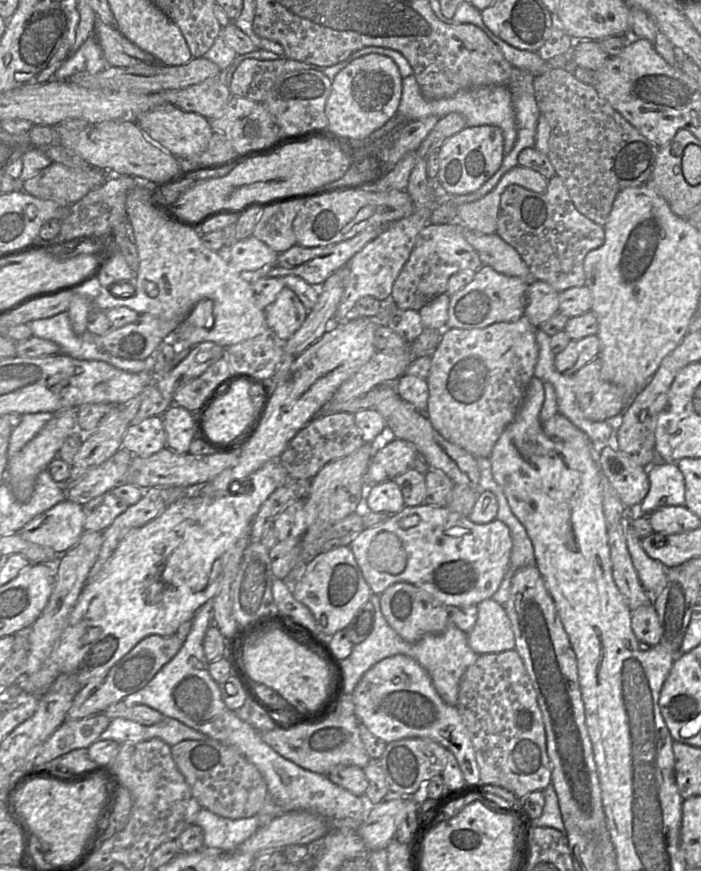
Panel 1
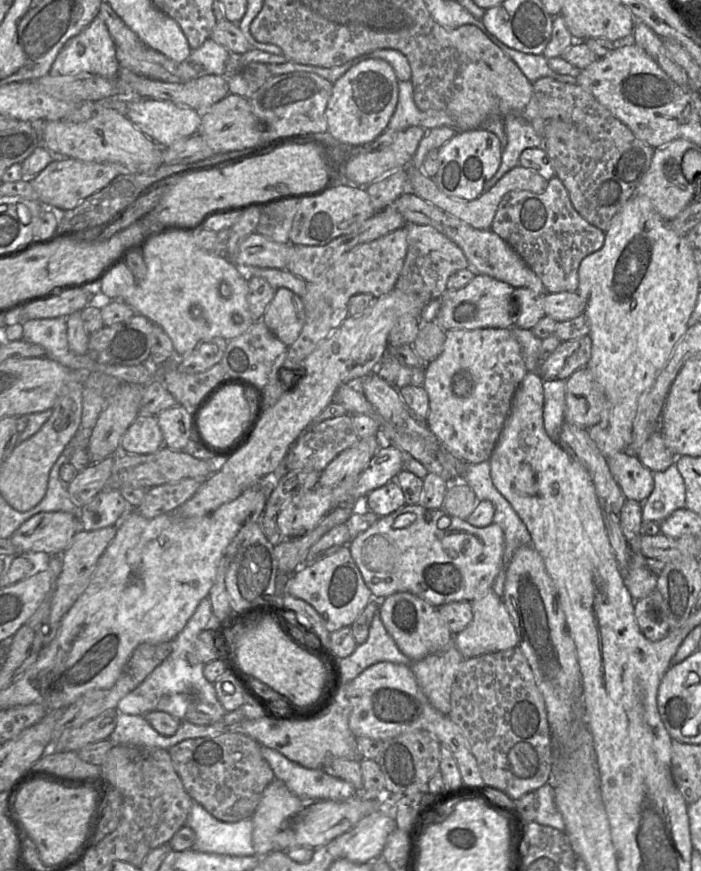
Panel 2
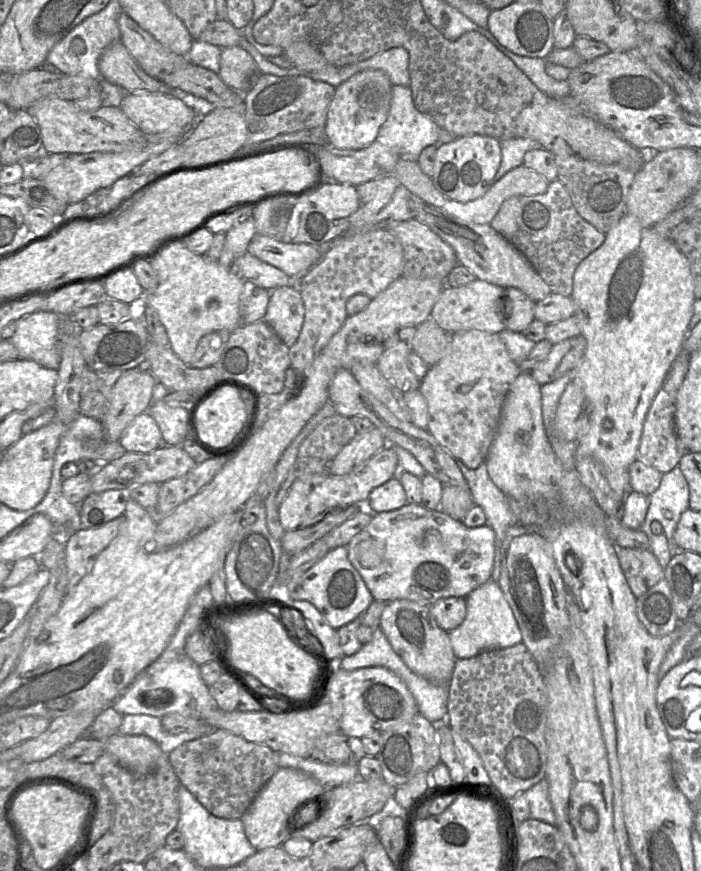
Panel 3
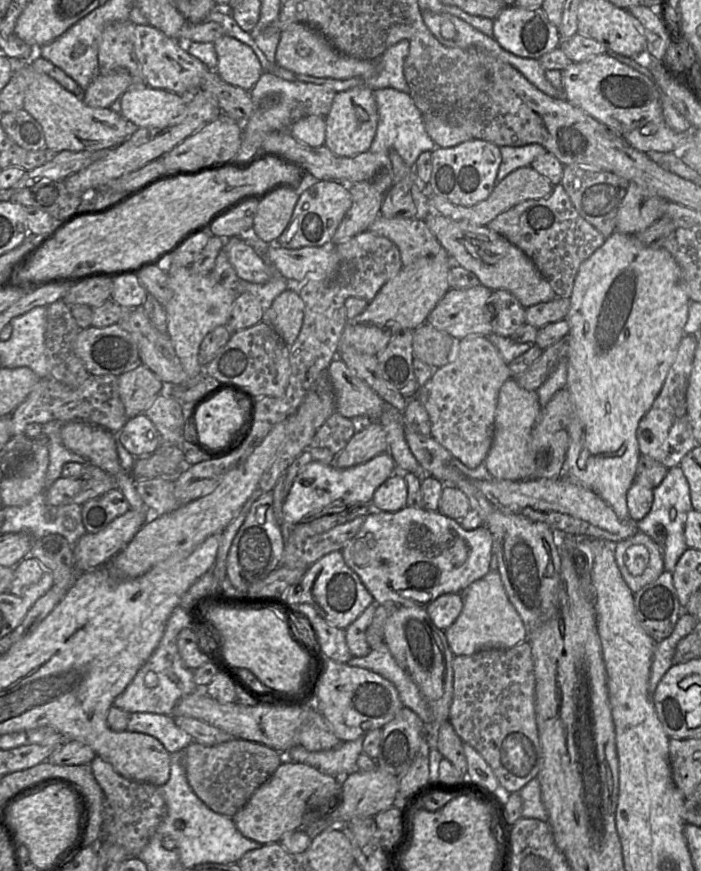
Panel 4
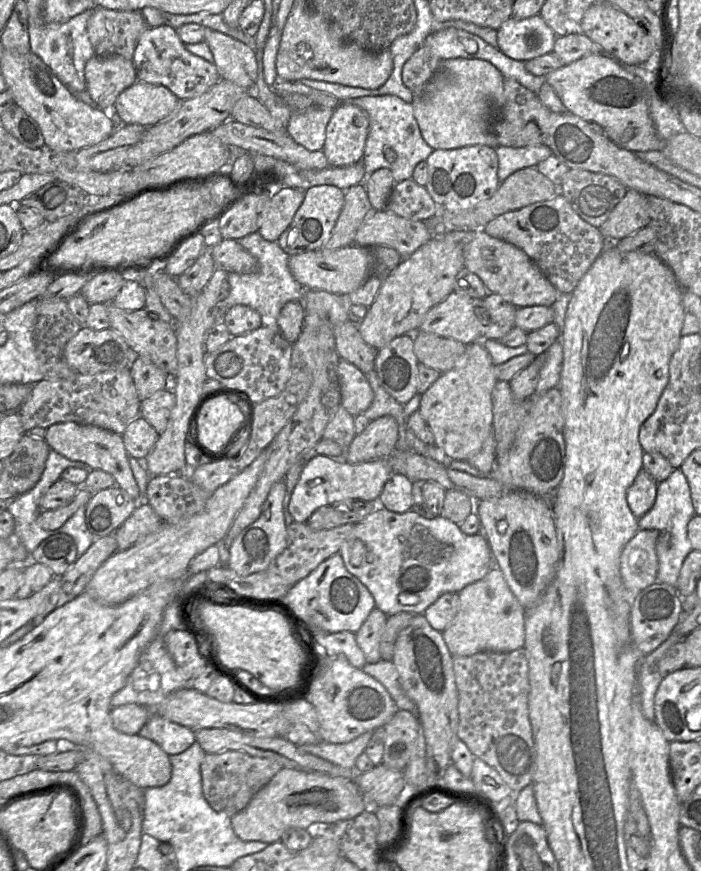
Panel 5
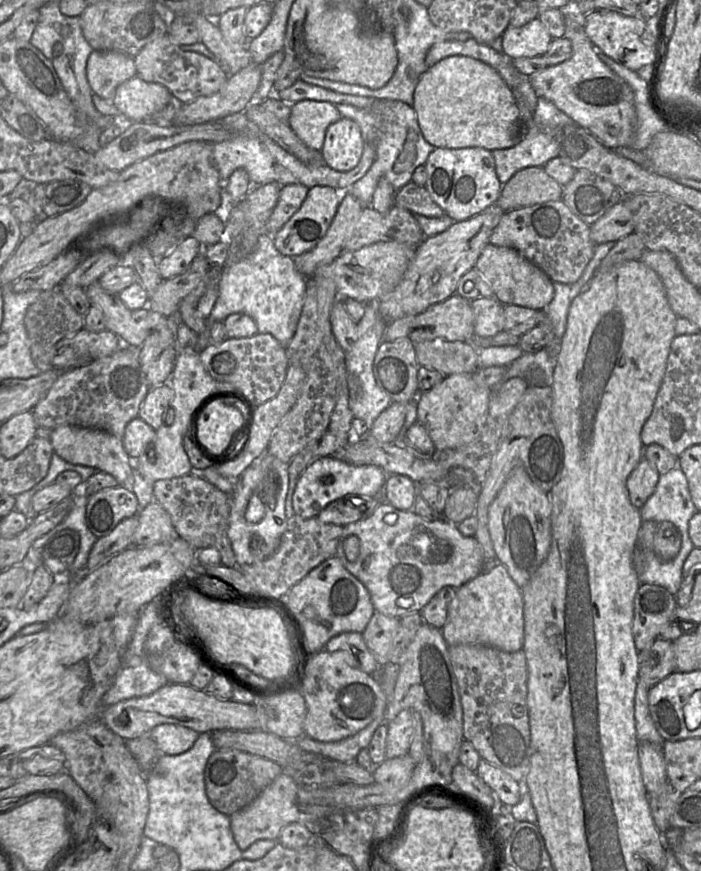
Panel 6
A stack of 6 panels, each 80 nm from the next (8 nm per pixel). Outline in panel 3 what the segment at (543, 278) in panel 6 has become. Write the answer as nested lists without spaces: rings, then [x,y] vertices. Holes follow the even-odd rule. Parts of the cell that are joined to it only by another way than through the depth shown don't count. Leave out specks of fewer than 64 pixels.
[[[419,199],[419,209],[414,219],[428,226],[451,246],[458,265],[466,267],[476,278],[503,288],[517,288],[532,301],[539,302],[551,293],[550,287],[534,269],[527,258],[489,224],[478,225],[463,221]]]

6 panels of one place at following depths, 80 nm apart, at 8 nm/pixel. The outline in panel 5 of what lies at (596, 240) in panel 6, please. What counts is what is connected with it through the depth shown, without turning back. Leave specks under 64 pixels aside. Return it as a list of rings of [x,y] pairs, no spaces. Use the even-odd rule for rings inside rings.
[[[628,189],[599,229],[606,240],[619,241],[649,224],[647,196]]]

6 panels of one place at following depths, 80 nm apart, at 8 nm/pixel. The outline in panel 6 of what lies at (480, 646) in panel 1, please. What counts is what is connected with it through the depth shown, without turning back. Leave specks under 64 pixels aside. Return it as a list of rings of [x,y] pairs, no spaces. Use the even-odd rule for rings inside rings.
[[[498,563],[492,570],[482,572],[456,589],[456,596],[441,632],[448,646],[486,645],[505,652],[516,652],[523,648],[524,600],[521,588],[511,578],[505,565]]]

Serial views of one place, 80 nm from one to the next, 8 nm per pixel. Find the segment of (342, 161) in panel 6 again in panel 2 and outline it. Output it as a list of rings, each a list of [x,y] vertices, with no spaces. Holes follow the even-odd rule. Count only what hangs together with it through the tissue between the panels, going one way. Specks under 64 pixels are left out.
[[[367,59],[351,67],[334,84],[325,117],[327,133],[338,143],[333,149],[346,149],[367,144],[378,138],[388,127],[398,102],[399,81],[382,59]]]

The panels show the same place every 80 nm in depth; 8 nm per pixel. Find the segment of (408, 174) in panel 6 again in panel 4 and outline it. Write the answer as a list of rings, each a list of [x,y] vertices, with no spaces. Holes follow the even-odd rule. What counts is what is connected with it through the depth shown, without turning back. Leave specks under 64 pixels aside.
[[[383,88],[374,91],[374,97],[378,110],[378,125],[369,150],[376,155],[383,171],[391,172],[389,151],[396,151],[406,165],[414,168],[421,153],[433,152],[436,148],[436,144],[425,130],[422,113],[408,93],[393,88]]]

